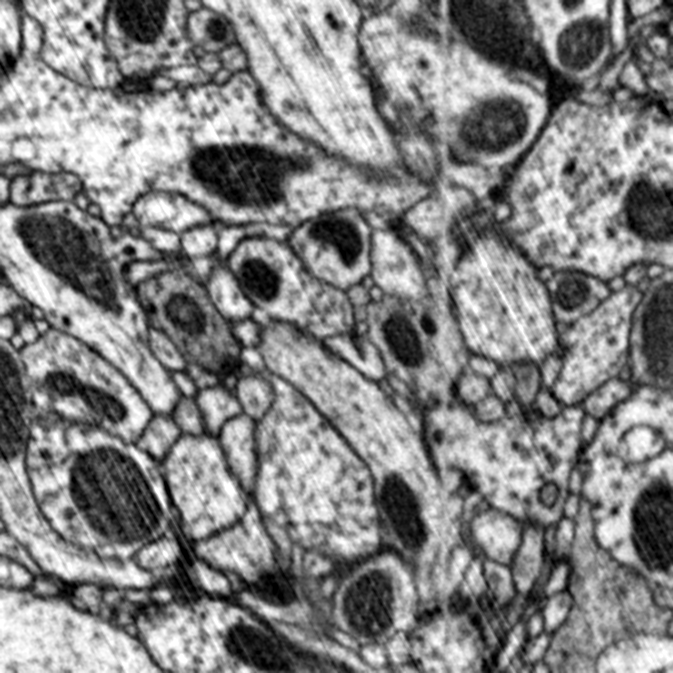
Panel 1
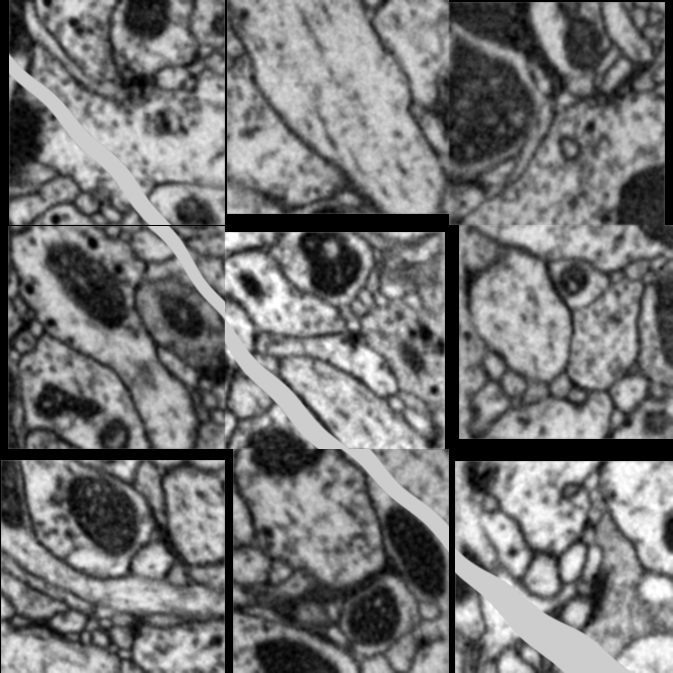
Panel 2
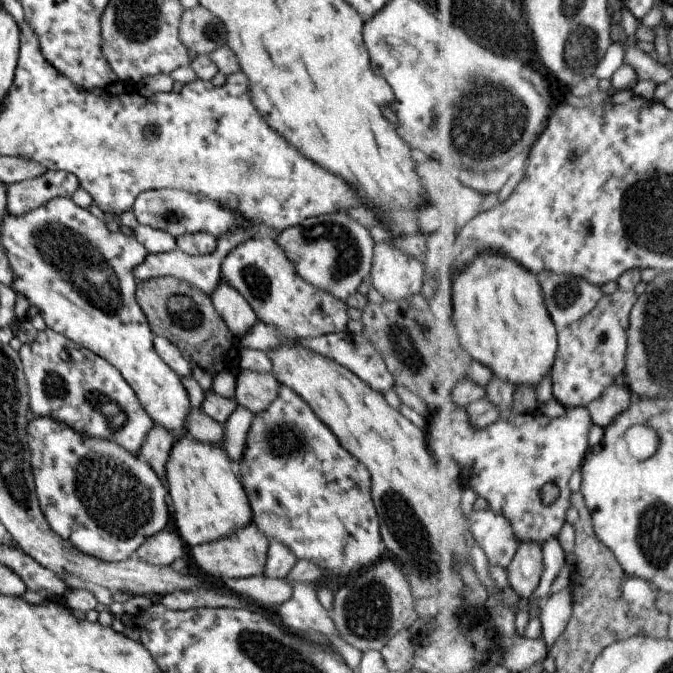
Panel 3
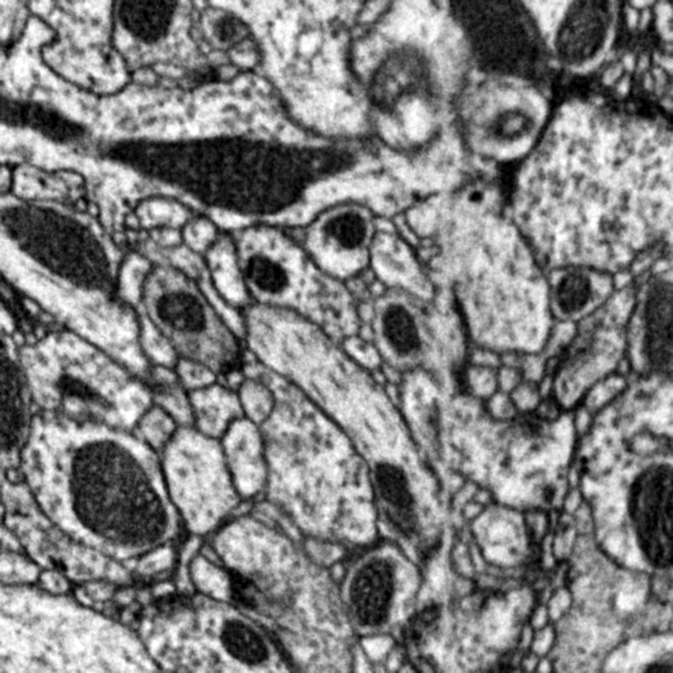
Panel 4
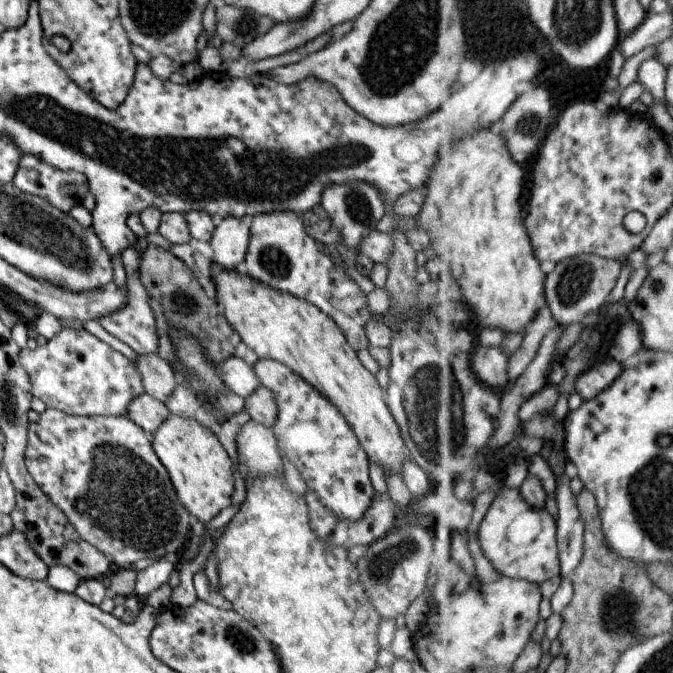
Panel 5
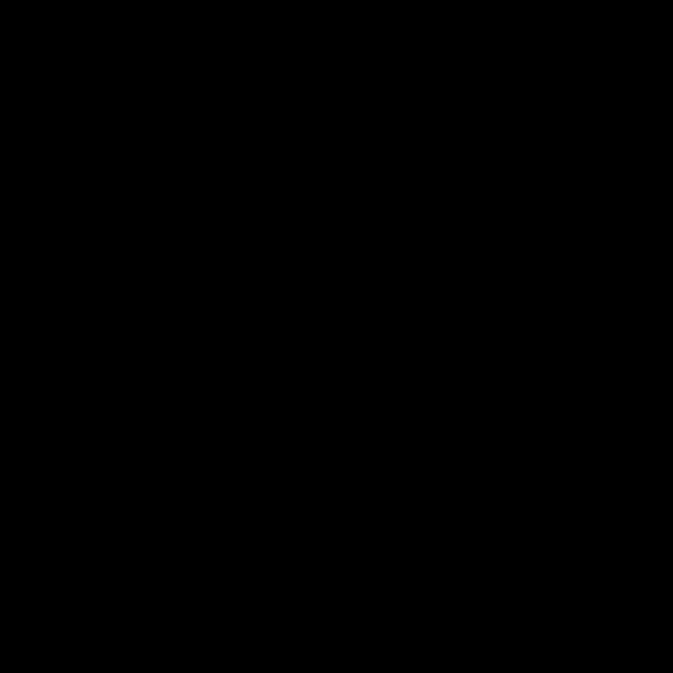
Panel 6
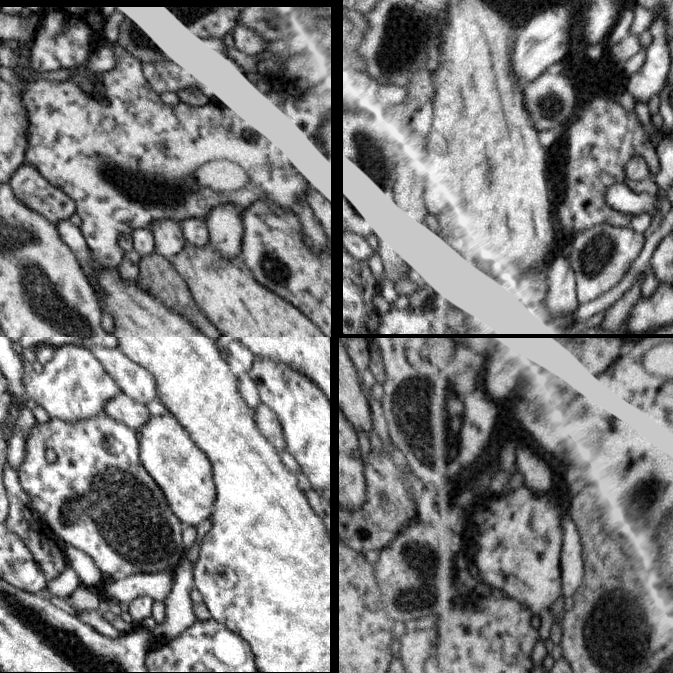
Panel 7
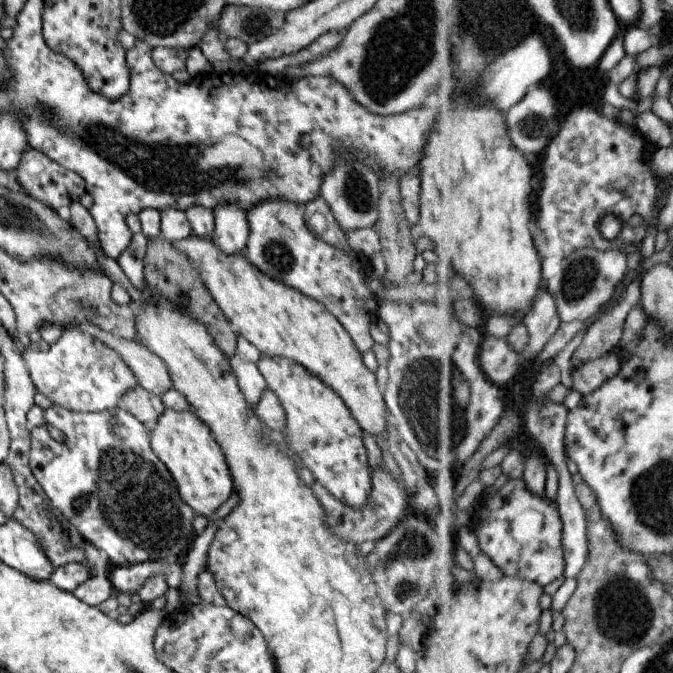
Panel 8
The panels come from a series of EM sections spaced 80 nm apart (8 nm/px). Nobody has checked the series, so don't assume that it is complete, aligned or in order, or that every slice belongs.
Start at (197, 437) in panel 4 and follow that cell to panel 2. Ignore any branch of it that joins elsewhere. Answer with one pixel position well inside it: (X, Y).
(201, 528)

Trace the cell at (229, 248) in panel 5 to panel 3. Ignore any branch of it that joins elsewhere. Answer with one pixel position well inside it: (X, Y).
(233, 308)

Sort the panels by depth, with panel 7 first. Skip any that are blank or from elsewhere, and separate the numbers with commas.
7, 8, 5, 4, 1, 3, 2

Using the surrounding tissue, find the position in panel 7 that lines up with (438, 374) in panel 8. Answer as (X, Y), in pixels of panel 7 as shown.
(431, 396)

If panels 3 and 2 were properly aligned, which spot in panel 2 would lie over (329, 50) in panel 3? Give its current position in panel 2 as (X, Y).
(339, 31)

